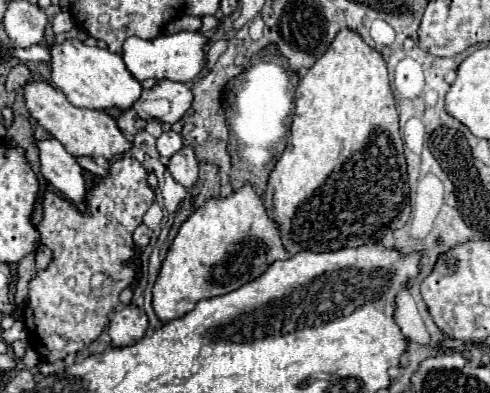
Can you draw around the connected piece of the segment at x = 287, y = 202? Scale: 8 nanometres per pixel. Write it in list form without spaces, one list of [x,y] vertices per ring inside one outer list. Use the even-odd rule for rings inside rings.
[[[342,28],[334,42],[328,46],[328,50],[324,52],[324,56],[320,56],[316,60],[316,64],[312,68],[308,68],[308,72],[300,78],[298,86],[296,86],[296,108],[294,108],[294,120],[292,120],[292,128],[290,128],[290,136],[286,142],[286,148],[282,152],[282,156],[276,160],[270,176],[268,176],[268,188],[264,194],[264,204],[266,210],[270,214],[272,220],[276,220],[280,224],[280,236],[284,242],[284,248],[290,254],[298,254],[298,252],[336,252],[336,248],[360,248],[364,244],[372,244],[372,240],[382,242],[386,234],[396,232],[398,228],[402,228],[410,216],[410,198],[408,198],[408,176],[406,176],[406,160],[404,160],[404,144],[398,132],[398,110],[396,110],[396,100],[390,88],[390,80],[388,80],[388,68],[386,62],[382,58],[382,54],[374,48],[370,48],[364,38],[350,28]]]

